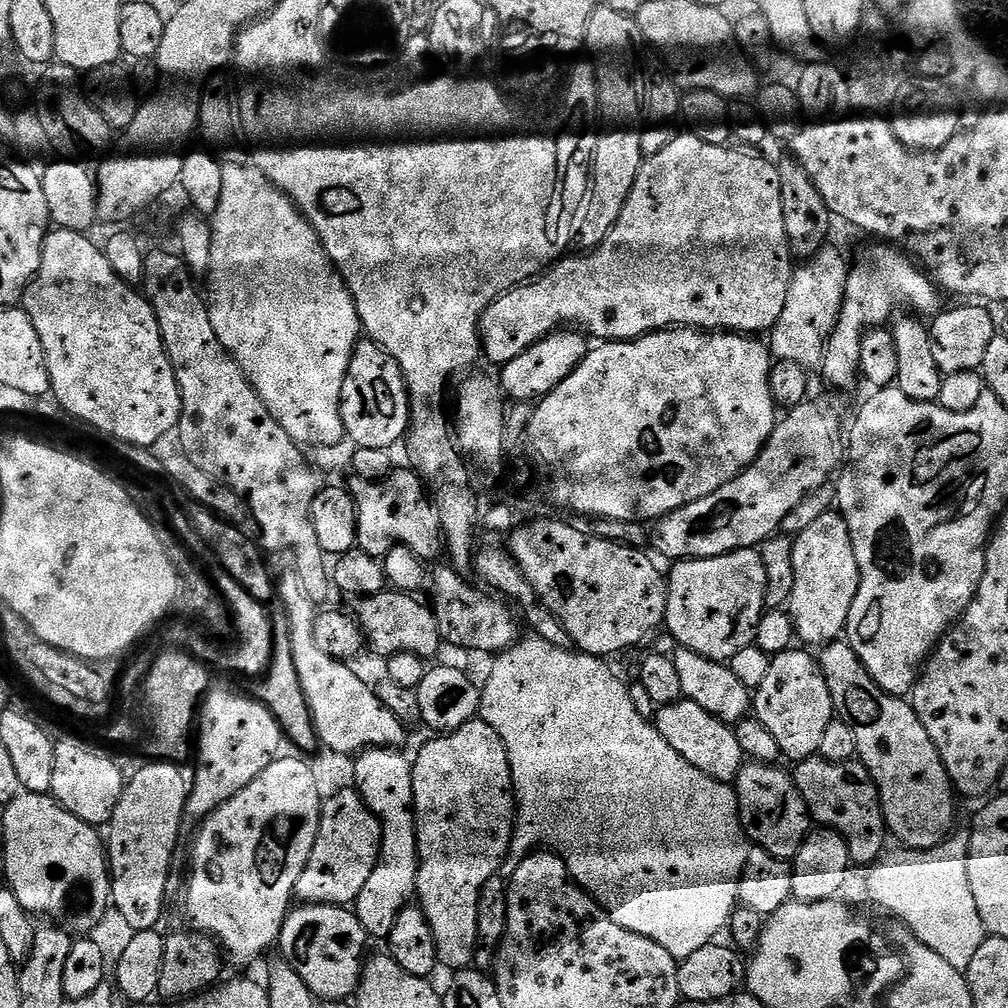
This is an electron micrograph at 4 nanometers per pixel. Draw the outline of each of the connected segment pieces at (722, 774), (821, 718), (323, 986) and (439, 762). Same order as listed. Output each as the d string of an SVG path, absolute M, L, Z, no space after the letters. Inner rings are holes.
M679 698L655 709L654 723L662 735L692 764L725 782L731 781L746 760L744 747L731 723L718 719L697 700Z
M789 646L783 652L775 653L768 661L766 678L754 690L754 716L760 720L772 734L780 746L781 753L803 758L813 755L819 749L822 738L826 734L826 726L834 718L834 705L828 679L819 659L816 660L803 647Z
M304 902L299 906L293 907L284 919L279 947L292 952L291 959L299 965L300 977L313 993L351 997L360 987L360 973L366 959L364 947L370 939L368 929L355 911L343 903Z
M473 718L464 724L436 734L433 740L428 740L420 748L420 753L412 760L412 781L414 782L414 802L416 803L416 837L418 838L418 854L420 865L416 875L416 896L426 915L430 918L430 928L434 930L435 942L443 959L448 959L452 966L464 966L469 963L472 951L478 948L478 898L482 886L489 877L501 871L500 863L513 851L512 835L516 825L516 791L512 788L512 770L508 750L504 745L498 730L484 718Z

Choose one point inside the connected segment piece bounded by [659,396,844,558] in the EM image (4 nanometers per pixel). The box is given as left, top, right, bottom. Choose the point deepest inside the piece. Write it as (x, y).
(803, 448)

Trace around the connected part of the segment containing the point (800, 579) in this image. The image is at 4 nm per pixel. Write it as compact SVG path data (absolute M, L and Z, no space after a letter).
M839 514L822 515L799 533L792 545L792 565L794 590L790 615L795 635L800 635L805 645L823 646L845 631L850 606L860 585L852 536L848 533L844 517Z

